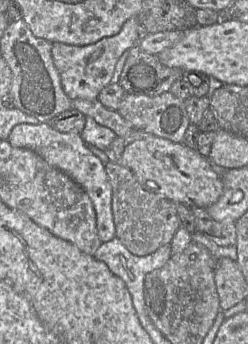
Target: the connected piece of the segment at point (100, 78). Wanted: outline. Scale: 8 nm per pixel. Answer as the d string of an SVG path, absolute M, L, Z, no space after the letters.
M134 16L128 19L120 32L114 36L105 37L99 41L76 46L55 42L52 45L53 63L59 72L61 85L66 95L71 99L95 100L101 90L111 83L116 63L120 56L139 42L139 21Z

